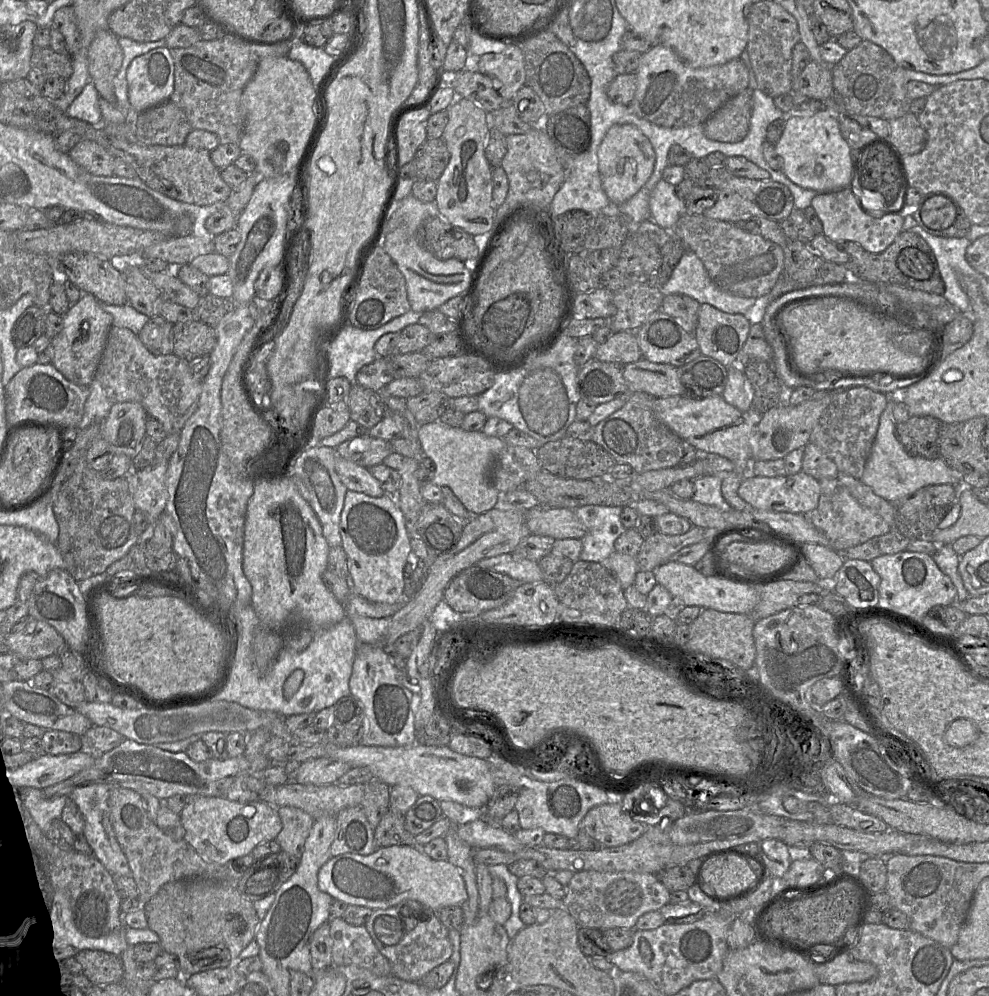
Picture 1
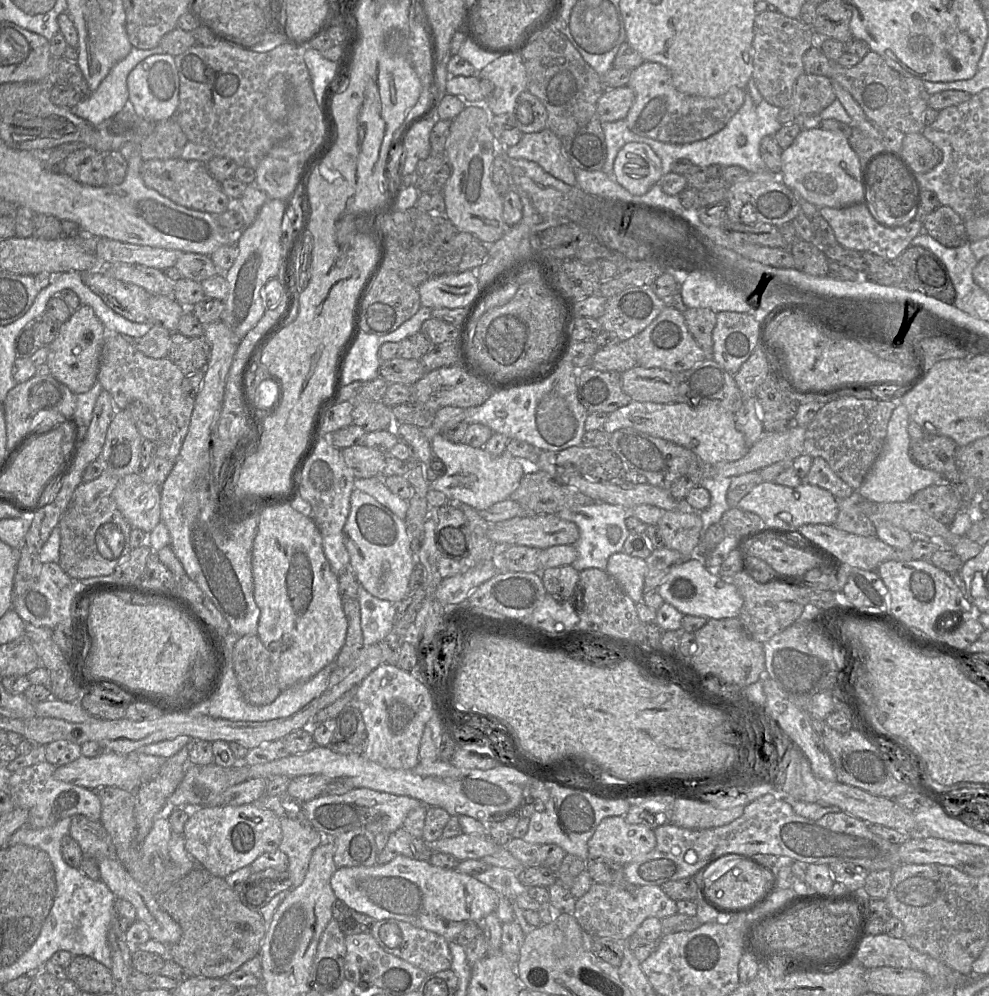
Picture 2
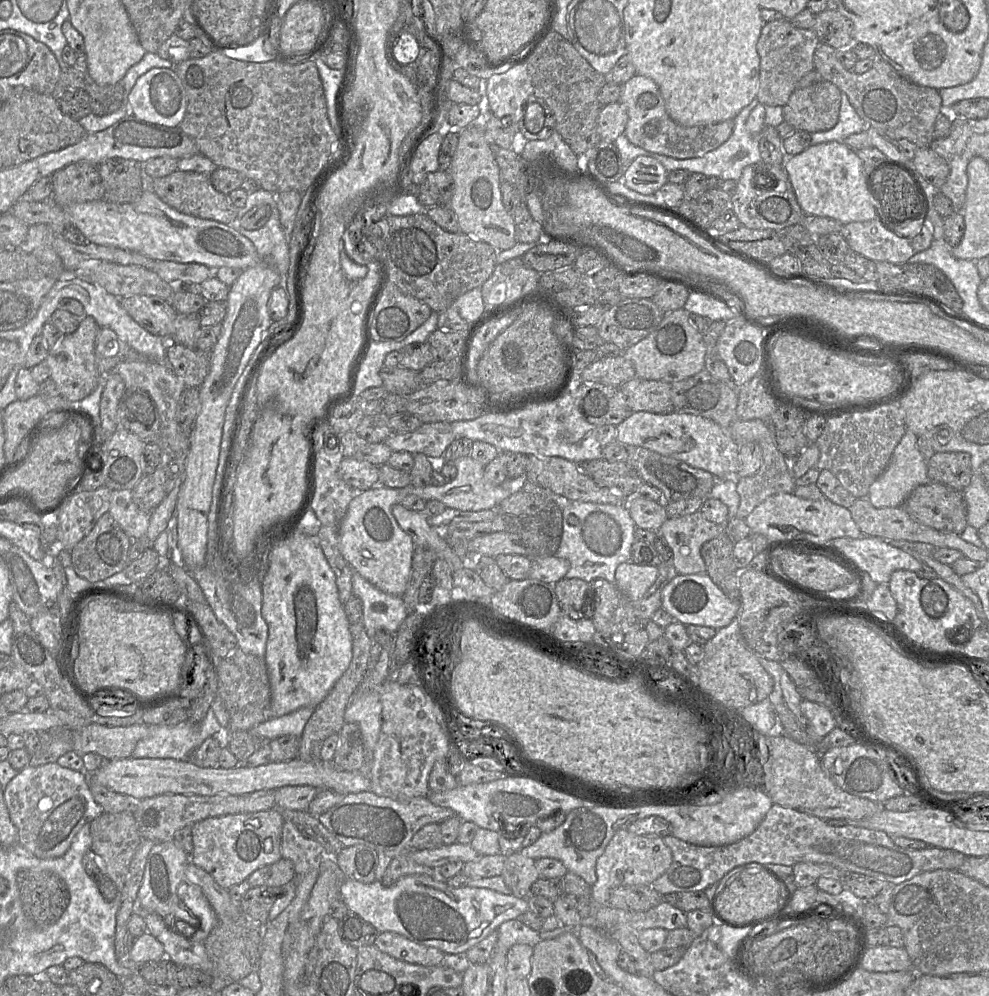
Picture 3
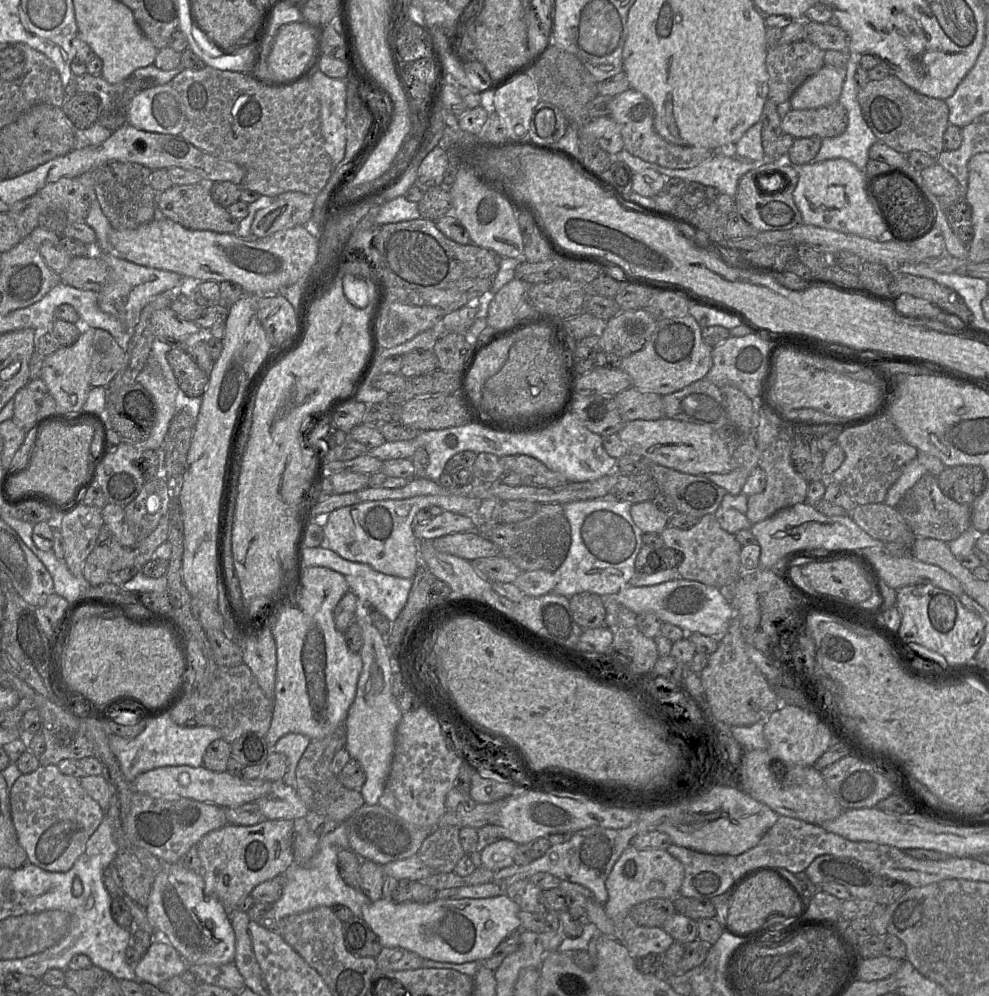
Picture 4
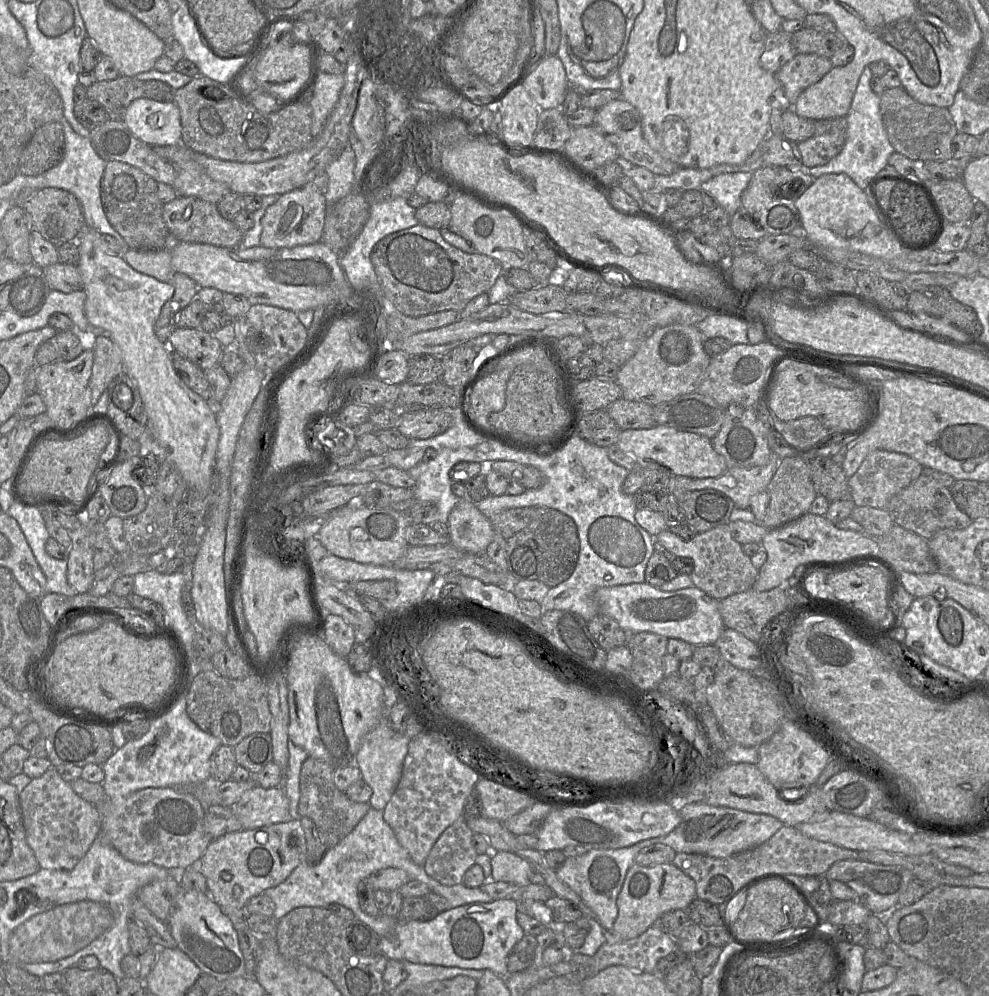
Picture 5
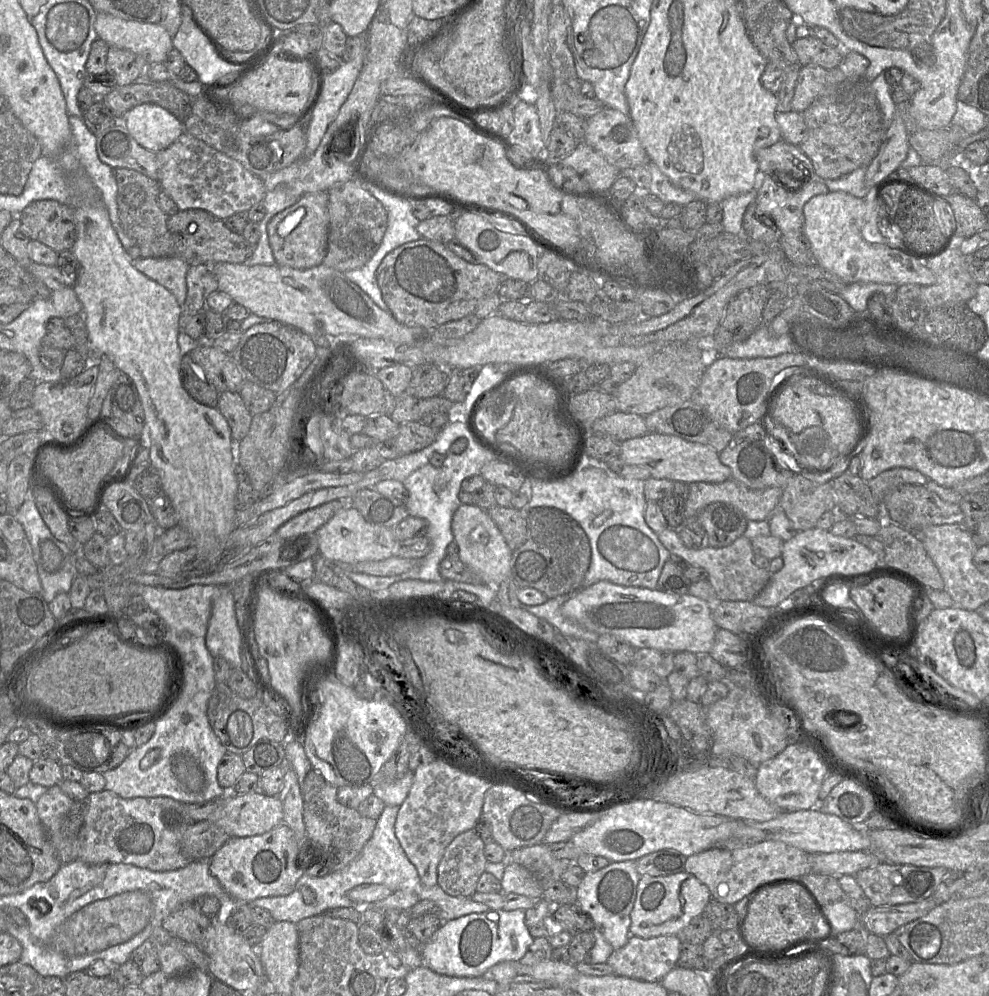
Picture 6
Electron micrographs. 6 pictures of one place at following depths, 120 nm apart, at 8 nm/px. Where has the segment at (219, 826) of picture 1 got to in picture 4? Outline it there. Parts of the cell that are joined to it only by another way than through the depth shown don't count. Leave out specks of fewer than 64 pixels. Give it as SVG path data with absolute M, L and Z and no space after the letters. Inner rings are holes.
M268 820L251 826L226 824L196 844L204 894L217 899L227 914L260 883L283 875L293 864L293 820Z

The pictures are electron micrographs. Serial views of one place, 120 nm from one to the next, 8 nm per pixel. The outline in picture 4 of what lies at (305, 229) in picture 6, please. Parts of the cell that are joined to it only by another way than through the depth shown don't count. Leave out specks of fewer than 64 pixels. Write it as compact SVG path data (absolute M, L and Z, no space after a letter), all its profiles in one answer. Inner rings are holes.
M286 192L266 208L257 211L251 233L258 239L266 238L277 231L295 226L309 226L313 215L315 196L302 192Z

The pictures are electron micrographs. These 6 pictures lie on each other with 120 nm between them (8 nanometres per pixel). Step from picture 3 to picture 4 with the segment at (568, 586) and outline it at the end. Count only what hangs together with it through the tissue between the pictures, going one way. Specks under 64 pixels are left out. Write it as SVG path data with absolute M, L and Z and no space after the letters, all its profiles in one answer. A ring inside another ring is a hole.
M589 592L575 594L569 598L575 620L582 629L605 626L604 598Z

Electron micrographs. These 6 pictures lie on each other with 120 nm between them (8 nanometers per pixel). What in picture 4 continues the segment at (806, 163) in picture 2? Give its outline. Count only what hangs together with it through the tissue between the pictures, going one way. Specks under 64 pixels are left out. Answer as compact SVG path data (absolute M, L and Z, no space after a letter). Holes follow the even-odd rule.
M829 159L810 162L798 168L799 180L793 192L804 224L837 230L872 240L889 241L892 237L879 209L870 201L864 189L865 173L852 162Z

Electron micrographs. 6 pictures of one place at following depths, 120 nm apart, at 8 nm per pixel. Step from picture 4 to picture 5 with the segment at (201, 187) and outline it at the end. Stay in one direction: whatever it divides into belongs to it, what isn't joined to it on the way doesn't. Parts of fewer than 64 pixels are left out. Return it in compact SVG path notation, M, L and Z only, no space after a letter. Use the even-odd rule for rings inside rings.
M177 196L163 204L163 219L172 241L203 243L223 248L235 248L241 245L243 234L233 221L223 218L215 204L192 196Z

